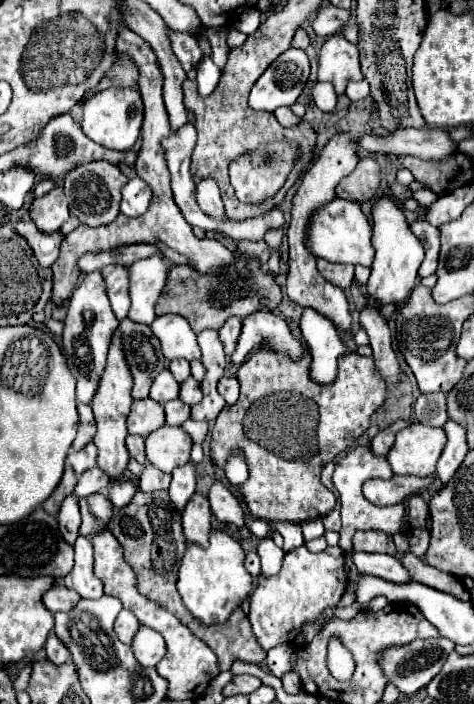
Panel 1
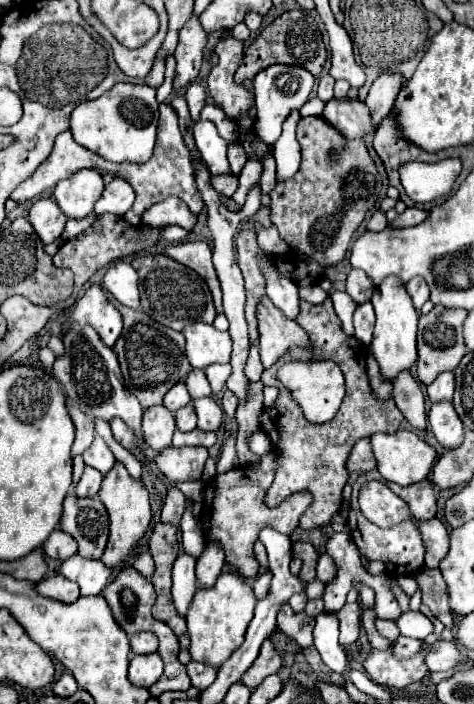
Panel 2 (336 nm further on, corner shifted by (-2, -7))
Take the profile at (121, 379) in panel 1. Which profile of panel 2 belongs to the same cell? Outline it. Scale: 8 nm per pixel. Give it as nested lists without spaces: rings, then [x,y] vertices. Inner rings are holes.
[[[116,460],[114,468],[104,476],[102,488],[100,488],[100,500],[108,510],[110,516],[110,538],[102,556],[102,562],[108,564],[108,568],[120,566],[130,552],[138,546],[138,540],[144,536],[152,512],[150,512],[150,500],[148,500],[148,490],[142,484],[142,478],[132,478],[122,462]]]

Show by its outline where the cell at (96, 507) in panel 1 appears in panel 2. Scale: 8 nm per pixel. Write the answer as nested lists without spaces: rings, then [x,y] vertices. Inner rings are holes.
[[[68,494],[60,528],[78,542],[78,554],[84,558],[100,558],[108,542],[108,512],[98,496],[78,498]]]

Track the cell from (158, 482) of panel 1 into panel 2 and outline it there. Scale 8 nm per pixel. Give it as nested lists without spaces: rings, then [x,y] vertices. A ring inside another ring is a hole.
[[[176,486],[170,488],[164,498],[164,504],[162,504],[162,522],[172,522],[178,526],[182,512],[184,512],[184,500],[186,500],[186,496]]]

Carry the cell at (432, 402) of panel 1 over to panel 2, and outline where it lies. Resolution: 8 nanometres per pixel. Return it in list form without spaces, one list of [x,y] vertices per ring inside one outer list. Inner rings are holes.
[[[444,372],[442,376],[438,376],[428,388],[428,398],[432,404],[436,402],[444,402],[444,400],[452,400],[454,394],[454,374],[452,372]]]

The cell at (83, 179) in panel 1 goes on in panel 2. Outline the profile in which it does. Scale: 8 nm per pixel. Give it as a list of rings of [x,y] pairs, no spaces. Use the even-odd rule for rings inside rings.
[[[82,170],[66,180],[60,180],[54,188],[54,198],[68,218],[70,214],[88,216],[94,210],[94,204],[100,200],[102,190],[102,176],[96,170]]]

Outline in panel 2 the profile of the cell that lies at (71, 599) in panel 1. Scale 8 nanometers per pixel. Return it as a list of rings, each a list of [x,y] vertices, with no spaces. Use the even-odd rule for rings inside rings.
[[[50,574],[48,578],[44,578],[42,582],[36,584],[36,590],[40,596],[52,598],[52,600],[58,600],[64,604],[76,602],[80,598],[78,584],[66,580],[62,574]]]

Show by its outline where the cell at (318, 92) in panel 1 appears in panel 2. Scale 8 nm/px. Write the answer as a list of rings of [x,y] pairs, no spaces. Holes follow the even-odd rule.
[[[324,74],[320,78],[320,82],[318,82],[318,98],[324,100],[324,102],[328,102],[328,100],[334,98],[332,92],[334,92],[334,78],[330,74]]]

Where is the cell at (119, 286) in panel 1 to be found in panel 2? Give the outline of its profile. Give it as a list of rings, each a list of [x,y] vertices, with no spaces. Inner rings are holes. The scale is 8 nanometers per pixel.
[[[92,284],[84,292],[84,296],[76,302],[74,312],[70,314],[66,326],[70,322],[94,326],[106,346],[112,346],[118,340],[122,330],[122,316],[118,308],[106,298],[100,284]]]

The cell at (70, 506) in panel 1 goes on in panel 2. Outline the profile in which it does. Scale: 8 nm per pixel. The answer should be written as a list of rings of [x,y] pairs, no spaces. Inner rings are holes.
[[[54,528],[54,532],[44,542],[44,552],[52,560],[60,560],[62,562],[62,560],[70,558],[72,554],[76,554],[76,550],[78,550],[76,540],[70,534],[62,532],[62,528]]]

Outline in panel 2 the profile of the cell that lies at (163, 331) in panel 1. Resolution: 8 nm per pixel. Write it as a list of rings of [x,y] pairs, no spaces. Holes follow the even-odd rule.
[[[190,322],[182,334],[186,336],[186,356],[192,368],[206,368],[210,364],[226,364],[230,360],[230,336],[218,332],[204,322]]]

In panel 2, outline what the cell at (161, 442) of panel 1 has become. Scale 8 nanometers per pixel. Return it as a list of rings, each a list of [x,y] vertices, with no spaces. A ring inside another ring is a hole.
[[[168,446],[160,450],[160,454],[156,456],[156,466],[172,482],[182,482],[182,478],[198,480],[202,476],[206,458],[208,458],[206,448]]]

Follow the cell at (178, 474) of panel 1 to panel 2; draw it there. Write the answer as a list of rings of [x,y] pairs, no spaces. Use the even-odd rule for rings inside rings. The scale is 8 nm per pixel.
[[[180,552],[180,556],[174,562],[174,570],[172,570],[172,580],[174,580],[172,598],[174,598],[174,604],[182,616],[186,614],[188,604],[196,592],[196,586],[198,586],[196,576],[194,576],[194,564],[196,564],[194,556]]]

